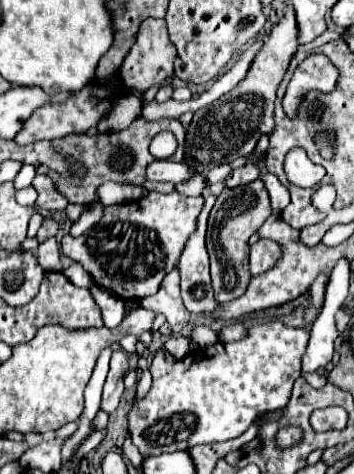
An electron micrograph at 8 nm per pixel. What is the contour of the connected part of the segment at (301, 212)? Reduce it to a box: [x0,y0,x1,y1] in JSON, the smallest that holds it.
[281,186,325,228]

